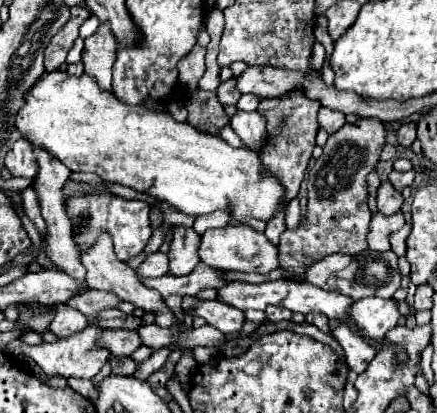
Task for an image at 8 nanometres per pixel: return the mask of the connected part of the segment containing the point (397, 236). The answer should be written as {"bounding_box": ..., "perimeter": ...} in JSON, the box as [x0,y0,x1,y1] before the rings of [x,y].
{"bounding_box":[389,223,412,256],"perimeter":[[[406,223],[400,230],[392,232],[389,237],[391,250],[398,256],[406,255],[406,240],[412,230],[412,224]]]}

